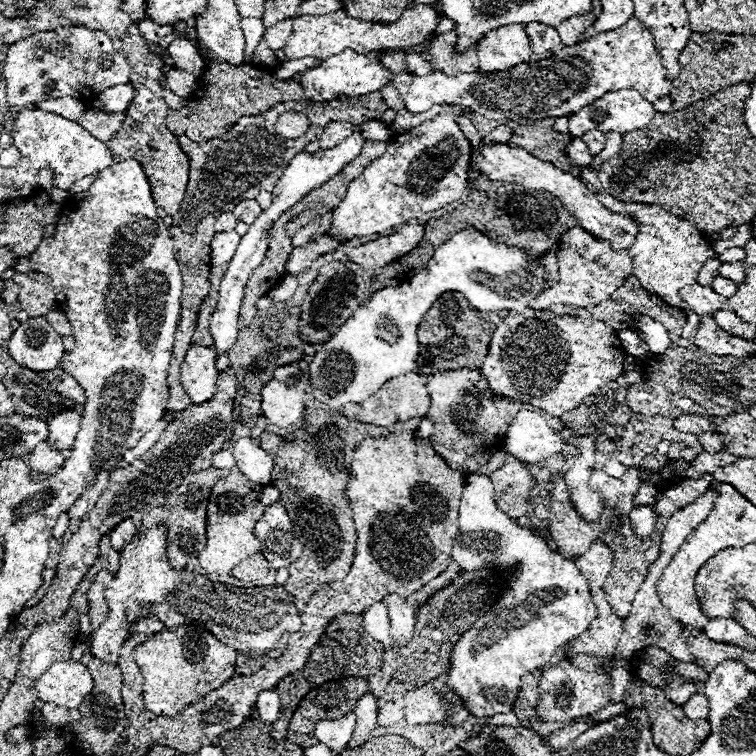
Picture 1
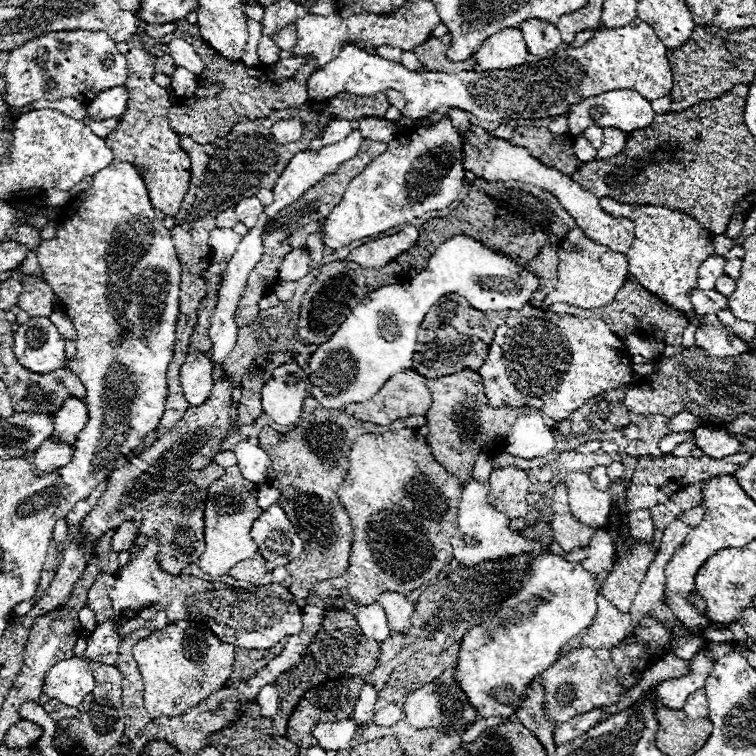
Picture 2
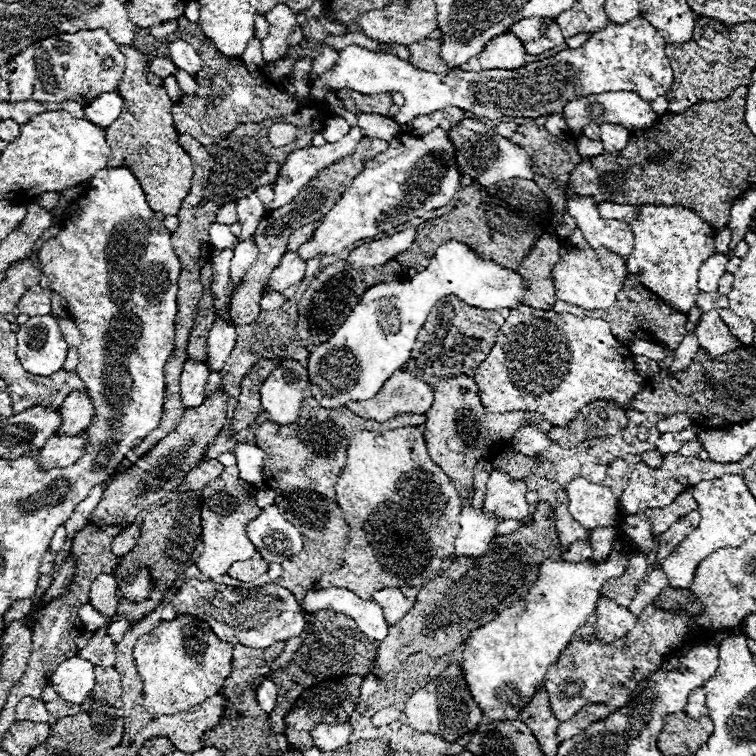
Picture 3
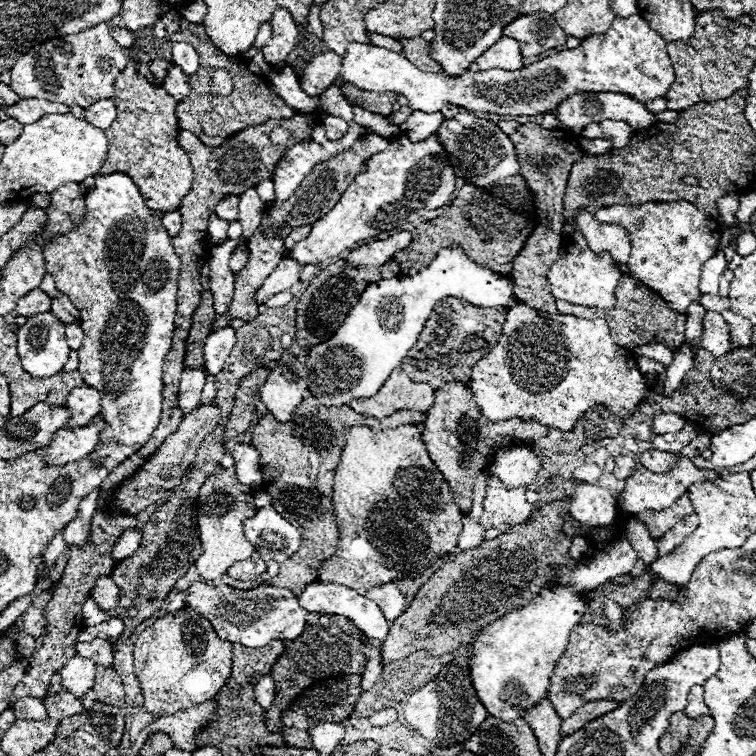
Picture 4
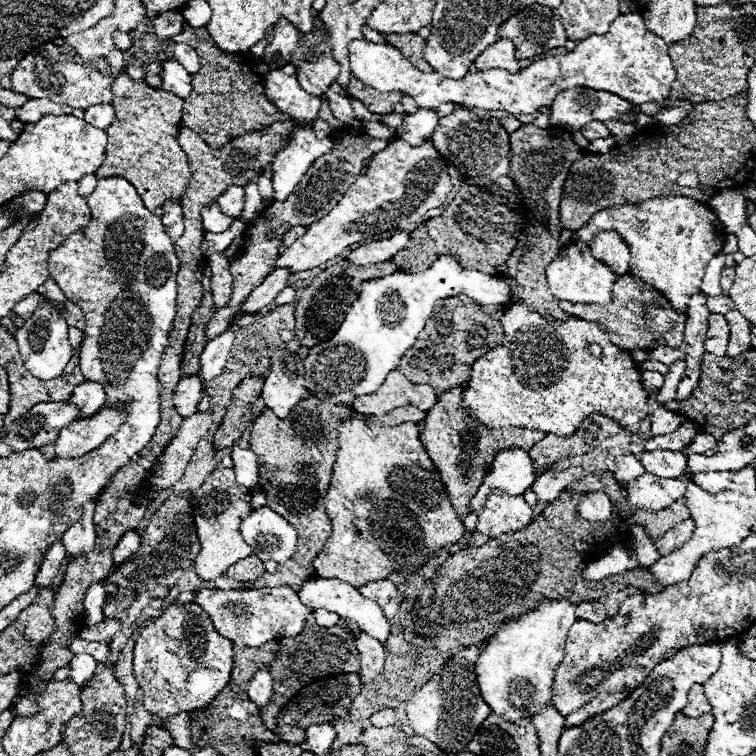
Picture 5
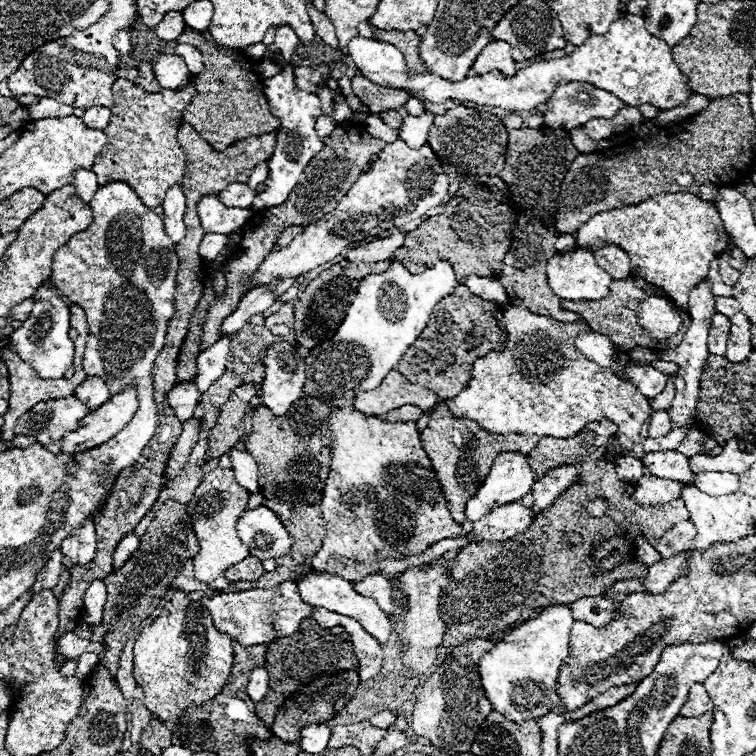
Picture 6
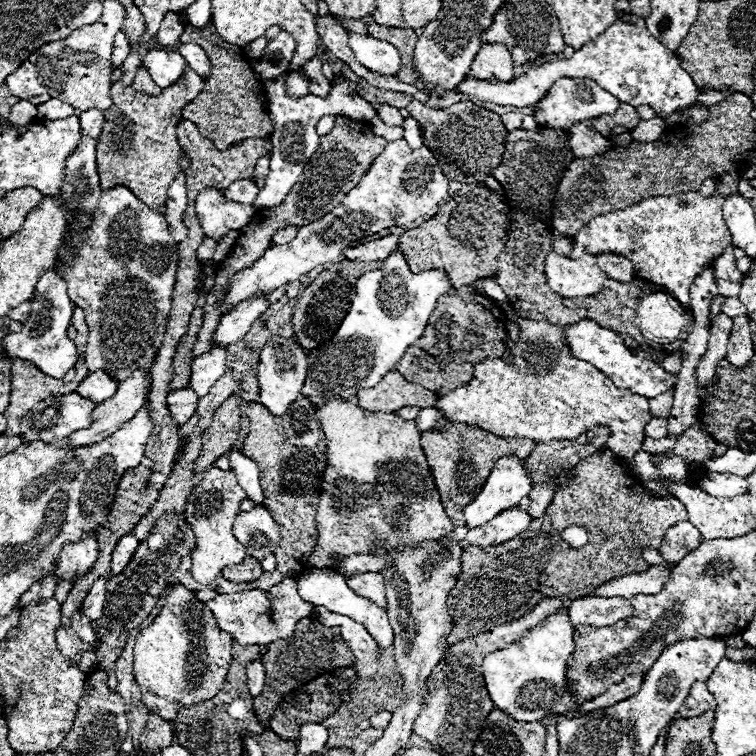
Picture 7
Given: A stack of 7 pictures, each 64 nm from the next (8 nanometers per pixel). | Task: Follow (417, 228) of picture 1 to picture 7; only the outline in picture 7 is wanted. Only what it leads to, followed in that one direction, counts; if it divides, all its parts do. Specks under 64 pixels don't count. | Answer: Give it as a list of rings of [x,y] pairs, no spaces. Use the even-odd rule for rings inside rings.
[[[390,234],[384,236],[380,240],[372,240],[366,244],[360,244],[356,248],[346,248],[342,254],[348,260],[356,260],[356,262],[372,262],[372,260],[386,260],[400,244],[400,236],[398,234]]]

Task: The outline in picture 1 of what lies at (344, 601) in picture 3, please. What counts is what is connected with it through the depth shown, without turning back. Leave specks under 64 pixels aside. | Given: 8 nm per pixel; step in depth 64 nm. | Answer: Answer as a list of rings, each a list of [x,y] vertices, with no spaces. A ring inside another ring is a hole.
[[[374,602],[368,610],[362,614],[364,630],[378,642],[384,642],[388,638],[390,620],[388,620],[388,606],[384,602]]]

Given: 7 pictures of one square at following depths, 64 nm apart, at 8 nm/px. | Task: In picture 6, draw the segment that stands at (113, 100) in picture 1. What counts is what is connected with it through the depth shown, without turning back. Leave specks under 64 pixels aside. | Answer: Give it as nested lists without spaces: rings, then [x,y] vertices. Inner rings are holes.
[[[92,106],[84,112],[82,120],[88,128],[104,128],[108,122],[110,122],[110,108],[104,108],[104,106]]]

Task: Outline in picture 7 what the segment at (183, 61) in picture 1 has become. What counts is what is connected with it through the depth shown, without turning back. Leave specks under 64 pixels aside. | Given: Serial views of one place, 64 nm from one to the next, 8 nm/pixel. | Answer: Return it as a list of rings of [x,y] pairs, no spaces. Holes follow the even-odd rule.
[[[180,44],[180,46],[178,46],[178,52],[184,56],[186,64],[188,64],[196,74],[200,74],[202,78],[210,74],[210,60],[208,60],[206,52],[204,52],[198,44]]]

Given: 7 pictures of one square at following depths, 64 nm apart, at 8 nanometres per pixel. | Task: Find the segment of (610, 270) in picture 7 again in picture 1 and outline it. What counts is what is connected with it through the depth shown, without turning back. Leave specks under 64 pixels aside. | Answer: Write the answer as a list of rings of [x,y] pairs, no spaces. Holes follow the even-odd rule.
[[[484,144],[480,152],[472,152],[472,160],[478,162],[480,172],[486,174],[490,180],[502,180],[508,184],[520,184],[526,190],[546,190],[554,194],[562,202],[562,206],[576,216],[578,226],[582,226],[586,232],[594,234],[600,240],[608,240],[614,250],[630,248],[630,244],[638,234],[638,222],[634,222],[634,218],[628,218],[628,214],[606,210],[606,206],[598,202],[598,198],[580,182],[580,178],[576,178],[570,172],[564,172],[562,168],[556,168],[552,162],[536,158],[524,148],[510,148],[504,144]]]

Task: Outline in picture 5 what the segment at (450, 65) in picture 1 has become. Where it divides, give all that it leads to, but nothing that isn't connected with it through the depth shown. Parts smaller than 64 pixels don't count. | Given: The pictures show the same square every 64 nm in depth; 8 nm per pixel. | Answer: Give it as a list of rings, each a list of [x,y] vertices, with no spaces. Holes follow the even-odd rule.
[[[386,34],[386,40],[394,44],[396,48],[402,50],[402,54],[410,60],[412,66],[416,66],[422,72],[434,70],[426,60],[424,60],[424,38],[418,34]]]

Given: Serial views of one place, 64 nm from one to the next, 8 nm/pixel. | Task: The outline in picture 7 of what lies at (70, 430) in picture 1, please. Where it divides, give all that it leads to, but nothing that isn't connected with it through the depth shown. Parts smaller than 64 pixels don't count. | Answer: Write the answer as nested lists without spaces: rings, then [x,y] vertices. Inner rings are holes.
[[[98,370],[98,372],[92,372],[88,374],[80,386],[78,386],[78,394],[82,394],[82,398],[90,398],[94,404],[98,402],[104,402],[106,398],[110,398],[118,388],[118,382],[112,380],[106,372]]]

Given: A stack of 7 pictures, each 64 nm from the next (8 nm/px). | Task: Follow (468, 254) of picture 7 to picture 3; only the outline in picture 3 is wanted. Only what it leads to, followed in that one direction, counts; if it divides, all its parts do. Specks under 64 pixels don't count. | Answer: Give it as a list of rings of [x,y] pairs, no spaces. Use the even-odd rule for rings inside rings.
[[[478,182],[464,186],[460,190],[460,194],[462,196],[458,198],[454,210],[450,210],[448,214],[444,214],[440,218],[422,222],[416,228],[414,246],[410,246],[410,250],[406,250],[406,252],[398,254],[398,258],[394,258],[402,266],[404,274],[414,276],[414,274],[422,272],[428,266],[428,260],[434,256],[436,246],[446,244],[448,240],[462,240],[462,242],[470,244],[472,248],[476,248],[478,254],[498,260],[506,268],[516,268],[522,262],[522,258],[526,258],[526,254],[534,248],[534,242],[550,226],[550,206],[548,206],[548,210],[544,210],[544,206],[538,206],[536,216],[530,212],[522,212],[522,214],[512,212],[504,206],[498,206],[492,200],[486,186],[482,186]]]

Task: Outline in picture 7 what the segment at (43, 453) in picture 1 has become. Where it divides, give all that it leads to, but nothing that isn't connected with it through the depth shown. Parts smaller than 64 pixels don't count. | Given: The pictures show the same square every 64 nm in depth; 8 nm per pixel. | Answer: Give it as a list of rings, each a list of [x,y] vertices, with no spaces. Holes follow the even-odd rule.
[[[136,370],[130,378],[120,382],[116,394],[94,408],[90,428],[76,430],[68,436],[68,448],[82,448],[94,442],[102,442],[106,436],[114,434],[124,422],[132,420],[134,414],[142,408],[148,386],[148,374]]]

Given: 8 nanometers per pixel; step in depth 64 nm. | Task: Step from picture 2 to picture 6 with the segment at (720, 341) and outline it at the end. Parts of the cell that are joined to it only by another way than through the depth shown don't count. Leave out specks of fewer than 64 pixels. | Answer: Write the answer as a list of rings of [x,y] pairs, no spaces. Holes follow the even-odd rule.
[[[714,314],[710,322],[708,332],[708,352],[716,356],[724,356],[726,344],[728,344],[728,332],[730,332],[730,320],[724,314]]]

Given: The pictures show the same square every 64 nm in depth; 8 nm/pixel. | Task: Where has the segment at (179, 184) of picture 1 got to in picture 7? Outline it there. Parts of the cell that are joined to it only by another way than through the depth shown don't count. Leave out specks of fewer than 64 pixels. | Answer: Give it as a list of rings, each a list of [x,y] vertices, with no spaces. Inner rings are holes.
[[[186,68],[182,80],[166,88],[158,96],[146,96],[132,90],[122,80],[112,84],[112,106],[106,110],[106,122],[102,126],[102,140],[96,148],[96,170],[100,174],[100,186],[112,188],[124,184],[146,202],[150,208],[164,206],[168,188],[180,170],[182,148],[176,138],[176,126],[182,120],[182,108],[198,96],[202,90],[202,78],[194,70]]]

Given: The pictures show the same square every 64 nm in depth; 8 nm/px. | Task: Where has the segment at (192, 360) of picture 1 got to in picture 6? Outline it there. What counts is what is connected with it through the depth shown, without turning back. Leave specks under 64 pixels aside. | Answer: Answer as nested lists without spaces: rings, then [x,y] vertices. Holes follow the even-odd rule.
[[[190,380],[190,382],[180,382],[174,386],[174,390],[170,390],[168,402],[170,402],[174,414],[184,422],[184,420],[190,420],[194,416],[194,408],[198,406],[200,396],[202,394],[196,388],[194,380]]]

